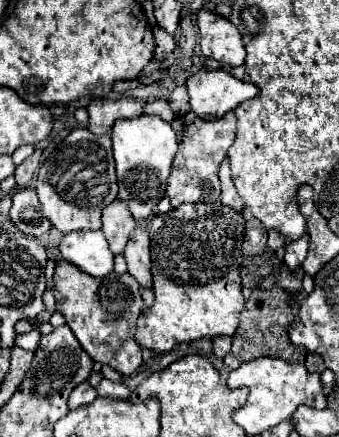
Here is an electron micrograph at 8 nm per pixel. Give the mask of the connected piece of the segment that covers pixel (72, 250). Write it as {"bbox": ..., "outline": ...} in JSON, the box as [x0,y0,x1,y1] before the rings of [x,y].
{"bbox":[60,231,114,277],"outline":[[[72,231],[60,243],[62,257],[92,277],[106,277],[114,269],[114,255],[102,231]]]}

